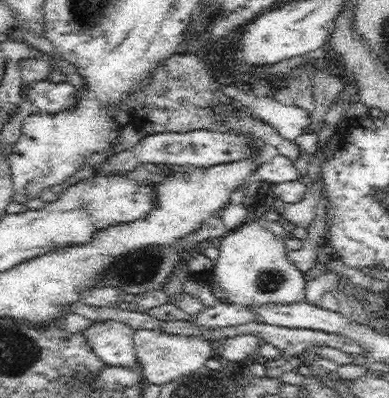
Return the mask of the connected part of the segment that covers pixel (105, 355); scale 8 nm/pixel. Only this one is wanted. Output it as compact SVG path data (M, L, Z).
M118 320L94 322L79 332L84 343L102 363L107 365L129 365L136 362L135 330Z

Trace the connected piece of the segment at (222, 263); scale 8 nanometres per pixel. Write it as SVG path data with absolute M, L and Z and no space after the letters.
M260 217L252 218L248 222L238 225L226 236L217 240L218 258L214 260L214 274L220 286L222 286L233 302L242 306L248 304L266 304L266 302L300 302L304 300L306 283L304 283L303 272L300 271L294 262L288 258L288 250L282 238L274 229L268 227L268 222Z

